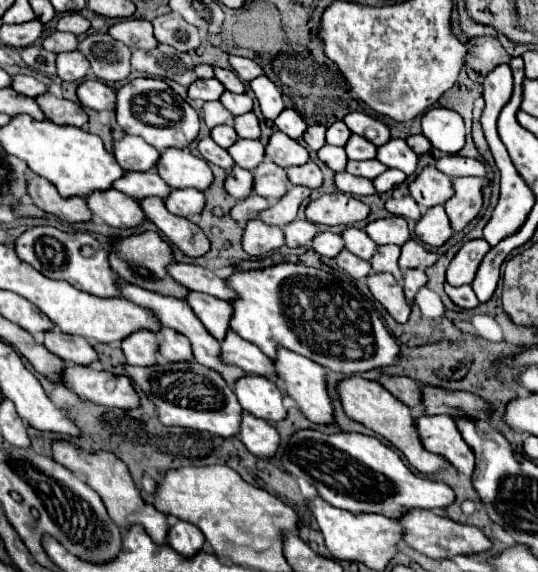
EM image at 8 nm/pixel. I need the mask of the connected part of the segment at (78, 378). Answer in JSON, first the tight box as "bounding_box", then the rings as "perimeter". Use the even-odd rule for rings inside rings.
{"bounding_box":[61,363,139,409],"perimeter":[[[65,363],[65,375],[61,375],[61,379],[71,393],[97,405],[131,409],[139,403],[127,375],[95,371],[91,367],[73,367],[73,363]]]}

